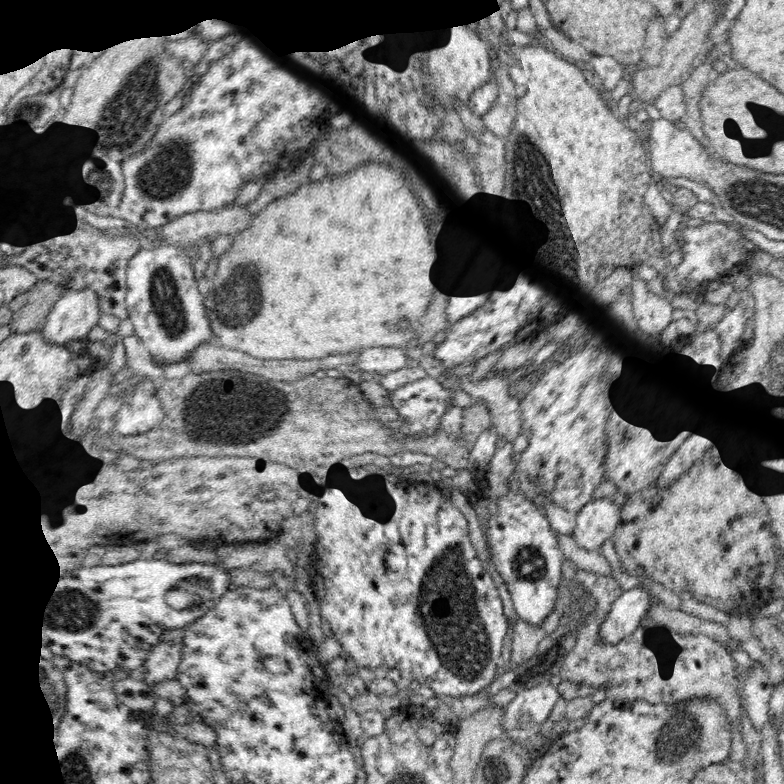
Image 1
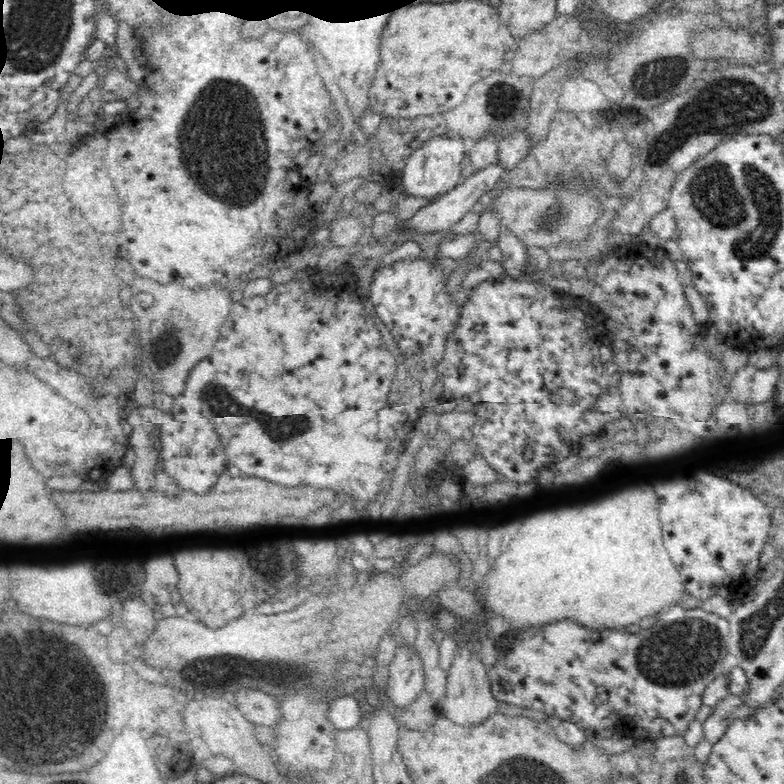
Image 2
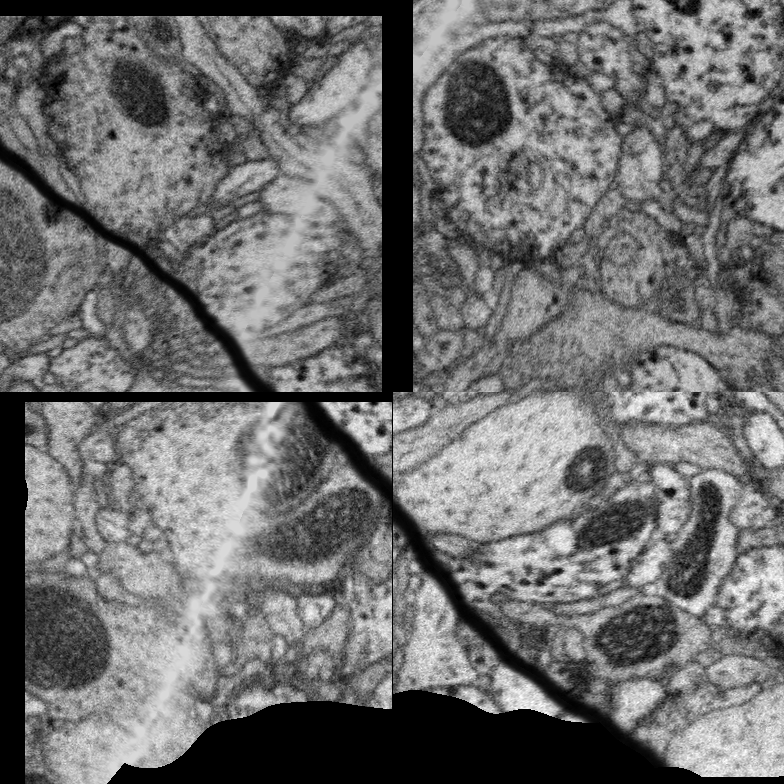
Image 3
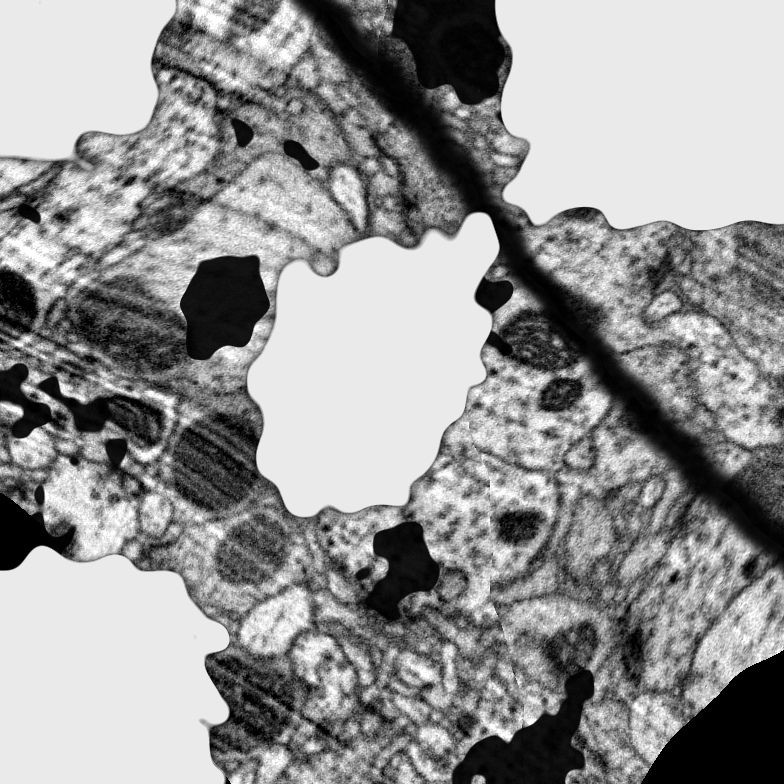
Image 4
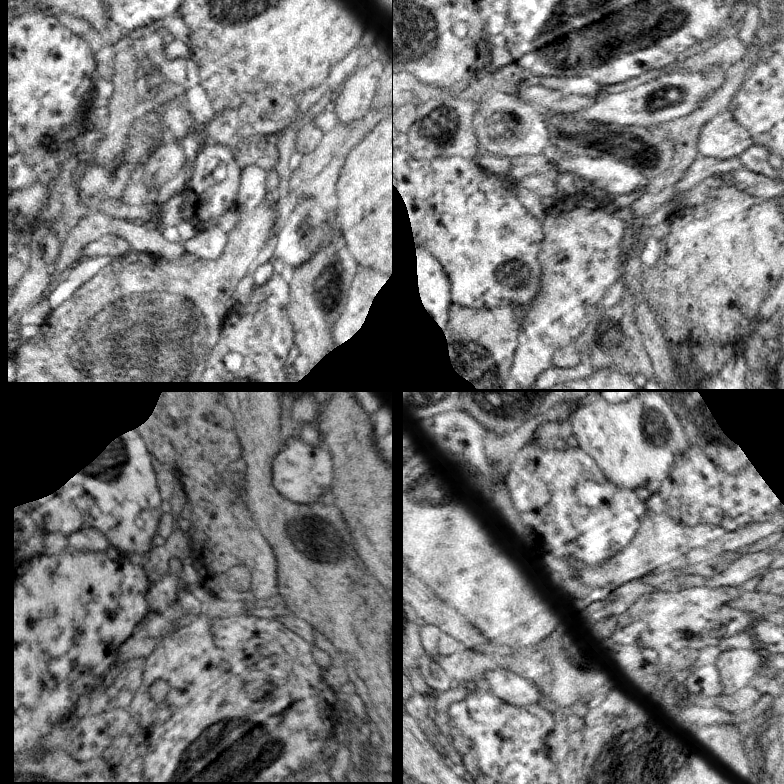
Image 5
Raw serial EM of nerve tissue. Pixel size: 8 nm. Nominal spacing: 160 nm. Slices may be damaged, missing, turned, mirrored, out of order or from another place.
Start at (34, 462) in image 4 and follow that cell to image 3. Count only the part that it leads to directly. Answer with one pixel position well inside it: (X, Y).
(766, 440)

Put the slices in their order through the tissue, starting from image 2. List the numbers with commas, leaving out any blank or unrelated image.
2, 3, 5, 1, 4

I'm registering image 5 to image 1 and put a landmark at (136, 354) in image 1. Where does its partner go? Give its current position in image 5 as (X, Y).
(344, 438)

